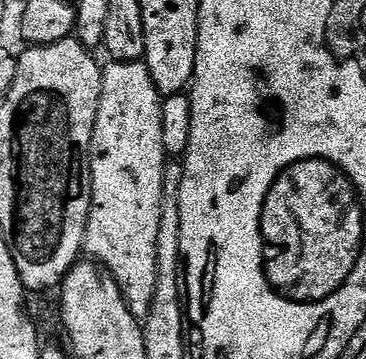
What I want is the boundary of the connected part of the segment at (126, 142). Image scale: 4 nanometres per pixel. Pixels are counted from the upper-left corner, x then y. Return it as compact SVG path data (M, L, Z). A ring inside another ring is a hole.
M111 61L109 65L102 66L102 95L88 155L90 215L86 225L84 250L116 280L132 316L144 320L156 294L156 236L160 232L162 175L166 172L168 161L160 132L163 95L154 87L145 61Z

